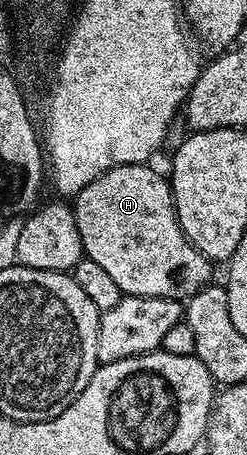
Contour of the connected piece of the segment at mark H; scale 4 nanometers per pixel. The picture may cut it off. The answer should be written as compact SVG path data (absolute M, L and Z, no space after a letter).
M146 163L120 165L108 169L96 181L84 185L80 193L73 196L72 206L76 225L80 229L80 241L85 258L96 261L120 285L123 296L141 295L144 298L168 298L185 301L200 288L211 282L211 260L201 255L186 240L186 234L178 224L174 208L174 195L170 191L170 180L165 174L153 171Z

